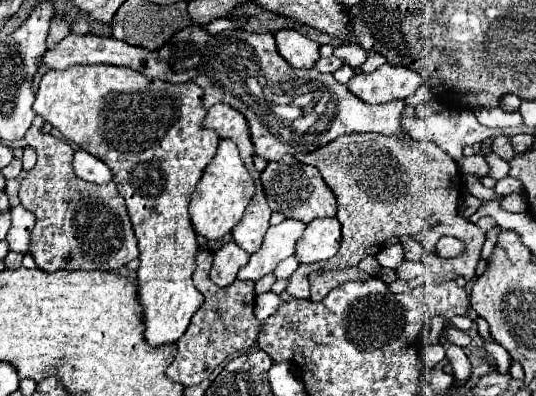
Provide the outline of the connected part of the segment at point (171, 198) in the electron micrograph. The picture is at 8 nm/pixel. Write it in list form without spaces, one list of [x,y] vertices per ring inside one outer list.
[[[71,66],[67,70],[49,70],[41,78],[33,110],[57,128],[65,140],[75,142],[111,168],[139,242],[141,264],[137,270],[137,286],[147,326],[145,338],[153,346],[177,342],[185,334],[191,316],[203,304],[203,294],[191,278],[195,272],[195,252],[199,248],[187,208],[203,168],[211,162],[219,146],[219,136],[201,126],[205,116],[201,88],[195,82],[171,84],[159,78],[147,78],[127,66]]]

